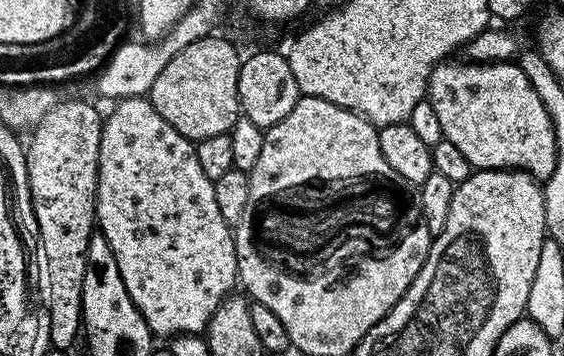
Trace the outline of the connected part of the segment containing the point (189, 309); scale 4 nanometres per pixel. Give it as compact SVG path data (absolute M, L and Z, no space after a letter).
M148 97L123 98L114 106L117 107L110 114L106 113L101 123L96 221L99 233L107 240L107 244L111 244L111 252L115 252L115 264L119 264L119 276L123 276L123 284L127 284L127 292L130 294L131 300L135 300L135 308L139 308L143 320L147 320L154 336L161 336L161 334L169 334L168 336L201 334L208 326L215 308L219 308L221 301L234 293L233 285L236 287L239 282L237 249L233 239L234 231L227 224L227 220L223 220L223 215L219 213L219 203L215 200L213 182L207 180L207 176L203 173L203 167L199 164L196 145L189 139L179 136L179 132L175 132L175 128L171 128L171 124L167 124L167 120L163 120L163 116L159 116L159 112L155 112Z

